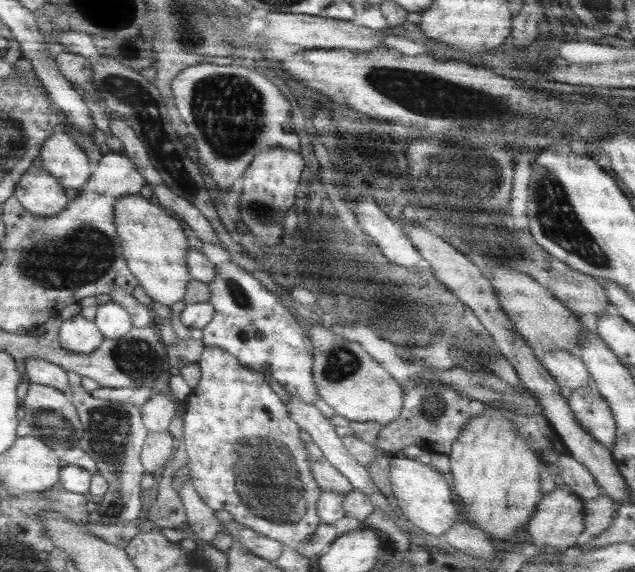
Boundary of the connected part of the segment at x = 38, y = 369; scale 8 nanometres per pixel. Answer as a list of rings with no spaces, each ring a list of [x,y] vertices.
[[[29,357],[26,361],[22,362],[26,368],[24,377],[30,383],[55,387],[60,391],[63,391],[70,385],[67,373],[54,363],[33,357]]]

